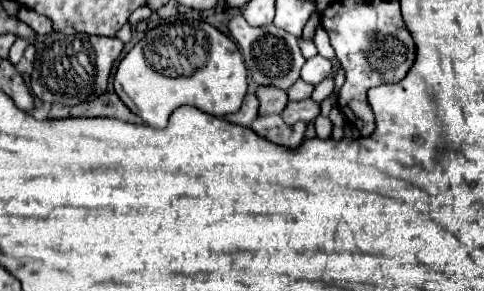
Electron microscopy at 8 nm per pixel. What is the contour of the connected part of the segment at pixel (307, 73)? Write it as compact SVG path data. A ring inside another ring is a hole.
M313 56L305 62L303 70L301 70L301 78L313 86L317 86L321 80L325 80L331 72L331 62L323 56Z

